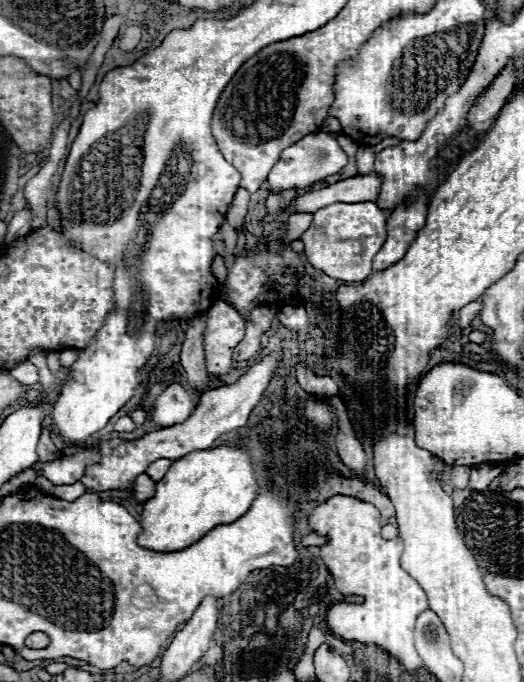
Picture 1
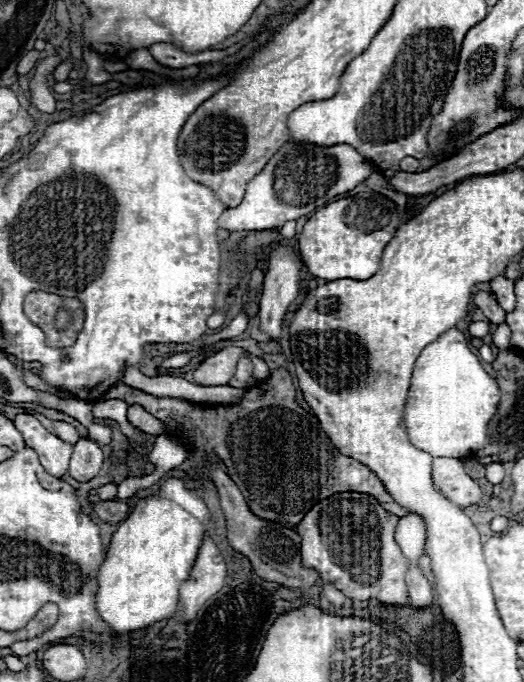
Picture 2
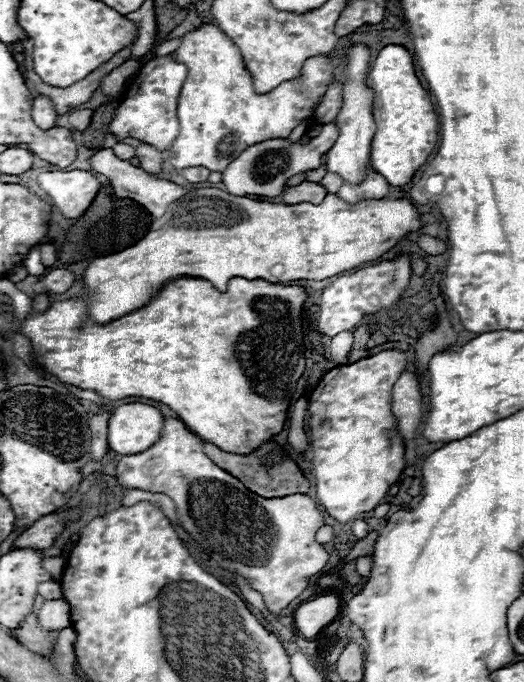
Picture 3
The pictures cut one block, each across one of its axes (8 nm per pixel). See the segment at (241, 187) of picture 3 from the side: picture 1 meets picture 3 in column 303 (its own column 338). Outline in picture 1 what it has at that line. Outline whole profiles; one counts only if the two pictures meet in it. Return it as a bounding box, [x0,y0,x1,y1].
[268,132,348,194]

